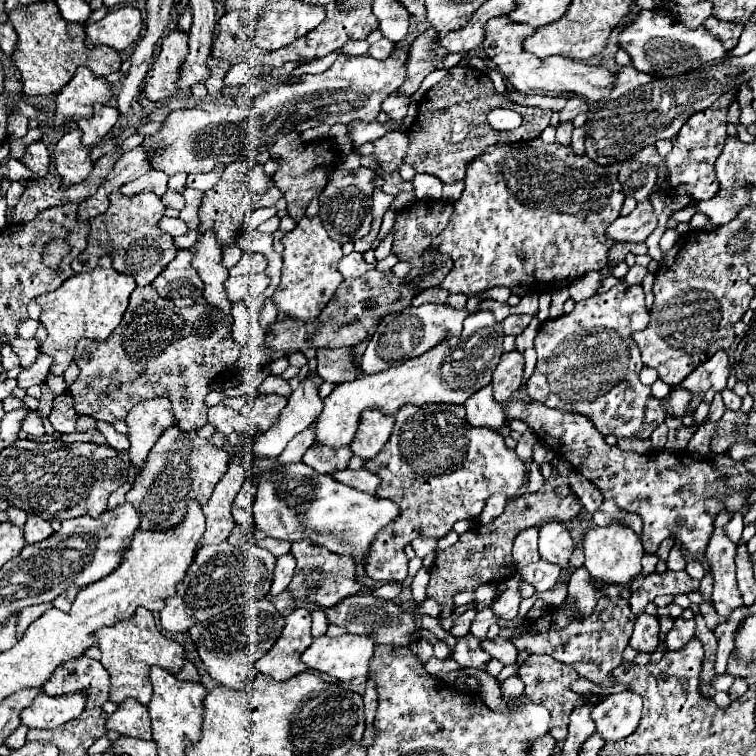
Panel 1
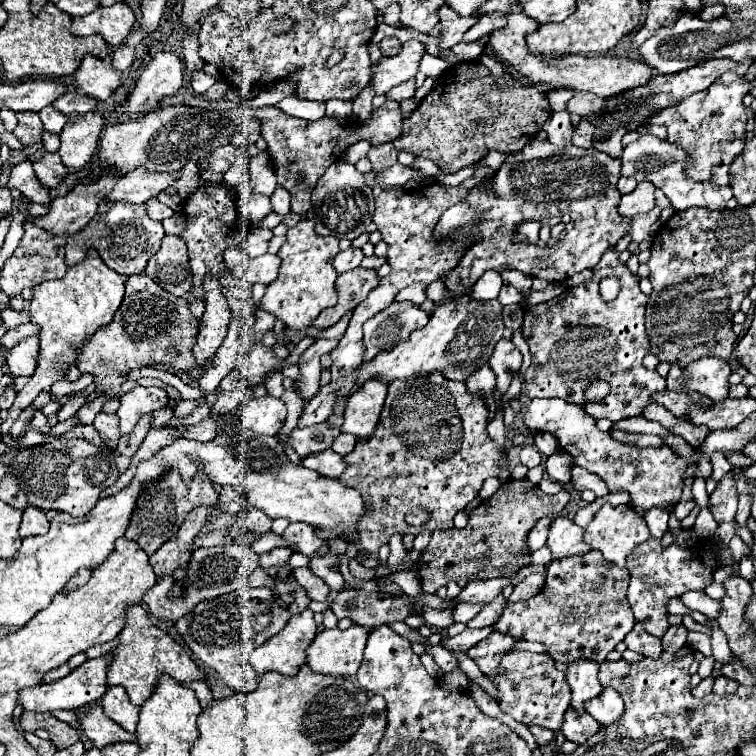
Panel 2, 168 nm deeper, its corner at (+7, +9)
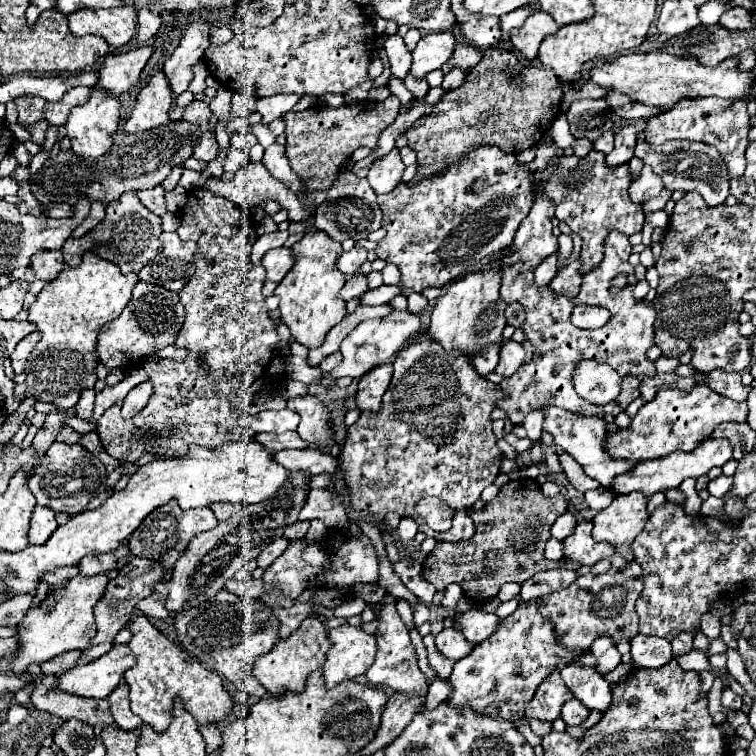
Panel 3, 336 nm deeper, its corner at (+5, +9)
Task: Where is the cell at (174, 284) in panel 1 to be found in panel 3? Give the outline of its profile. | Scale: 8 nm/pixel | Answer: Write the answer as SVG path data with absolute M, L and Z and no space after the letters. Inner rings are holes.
M162 232L160 242L164 250L138 272L138 278L180 292L194 274L196 242L184 242L176 232Z

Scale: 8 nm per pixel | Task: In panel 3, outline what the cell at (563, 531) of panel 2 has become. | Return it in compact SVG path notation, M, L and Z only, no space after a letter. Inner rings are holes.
M580 522L572 536L564 540L566 558L580 560L586 566L594 566L598 560L608 558L614 554L614 548L604 542L596 542L592 538L592 522Z

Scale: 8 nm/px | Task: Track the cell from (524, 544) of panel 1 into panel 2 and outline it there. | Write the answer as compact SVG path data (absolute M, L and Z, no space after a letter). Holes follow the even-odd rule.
M540 518L536 522L536 526L532 528L532 532L528 532L528 536L526 536L526 548L530 552L540 550L546 544L546 532L548 532L550 522L552 522L552 518Z

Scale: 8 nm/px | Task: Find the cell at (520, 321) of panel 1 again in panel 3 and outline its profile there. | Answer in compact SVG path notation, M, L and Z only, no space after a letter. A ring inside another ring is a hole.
M508 304L506 308L506 320L510 326L514 328L520 328L522 326L522 320L524 320L524 310L520 304Z

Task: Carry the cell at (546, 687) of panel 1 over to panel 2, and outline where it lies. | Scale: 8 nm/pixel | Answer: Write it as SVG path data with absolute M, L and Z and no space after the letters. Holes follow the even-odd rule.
M508 652L502 658L502 668L504 672L500 672L500 676L492 676L490 680L496 686L496 702L500 704L502 712L510 714L514 720L526 724L526 726L542 726L548 730L558 732L564 724L564 714L570 706L570 692L568 692L568 684L564 680L564 672L556 670L554 666L556 662L552 660L552 656L548 654L534 654L534 652Z

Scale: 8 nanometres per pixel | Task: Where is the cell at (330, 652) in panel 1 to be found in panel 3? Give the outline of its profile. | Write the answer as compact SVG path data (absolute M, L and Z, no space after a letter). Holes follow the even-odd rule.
M342 624L330 630L332 648L326 654L324 678L326 686L336 686L344 680L354 680L362 676L374 662L376 656L376 636L366 634L362 628Z

